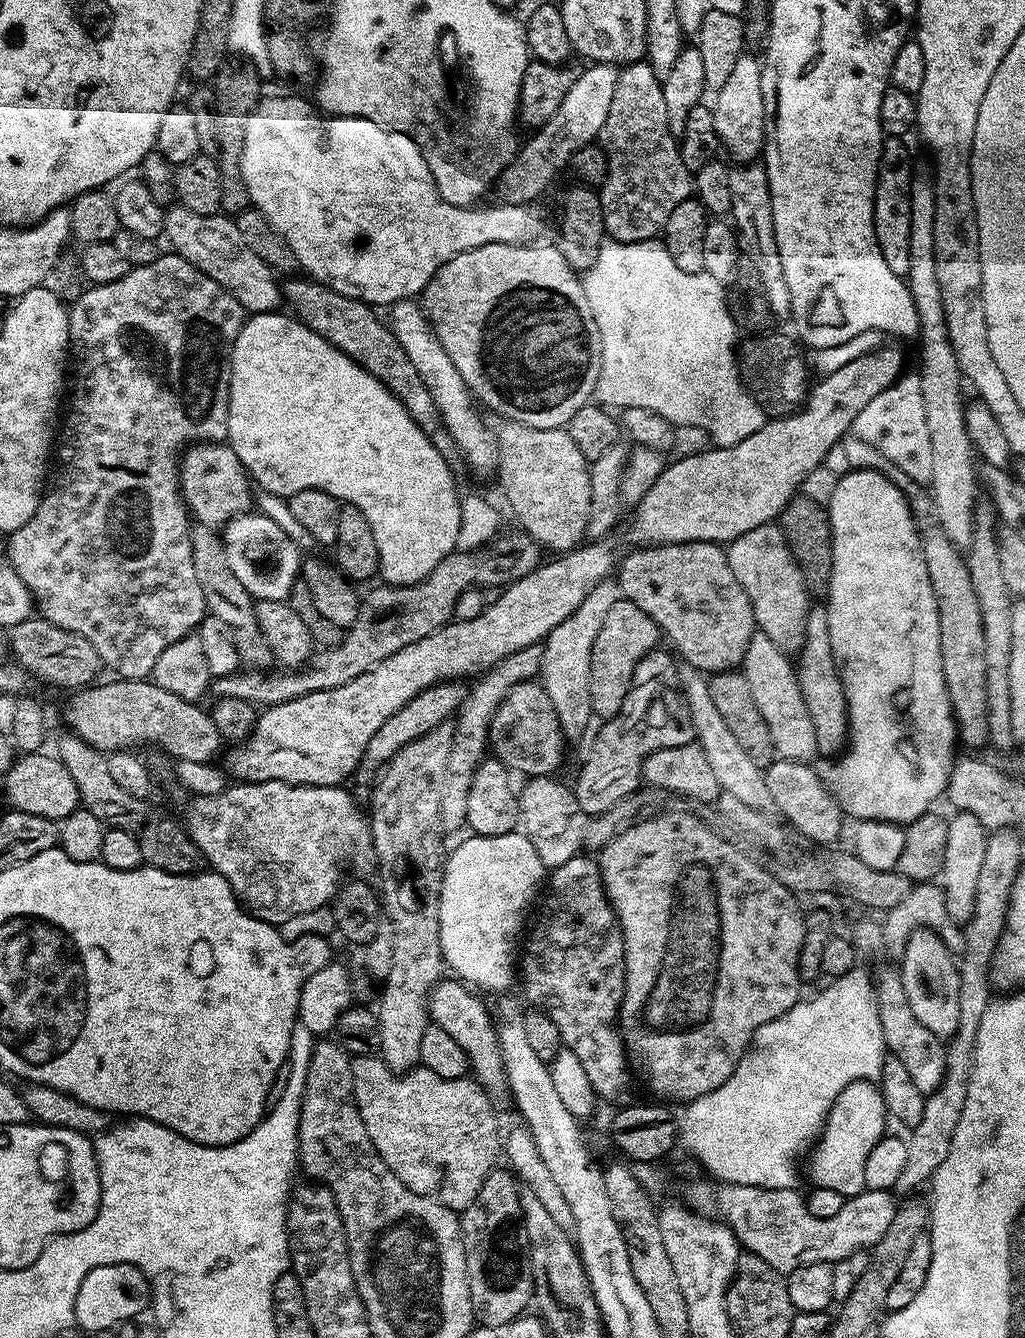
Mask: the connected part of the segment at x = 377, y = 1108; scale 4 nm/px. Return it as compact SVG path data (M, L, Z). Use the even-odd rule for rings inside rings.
M376 1054L370 1056L352 1056L351 1061L352 1085L354 1086L354 1098L358 1106L358 1114L362 1114L362 1122L366 1126L366 1134L370 1134L370 1142L374 1146L376 1153L382 1158L382 1162L386 1162L386 1166L390 1166L392 1173L407 1188L414 1190L414 1194L422 1194L426 1198L430 1198L447 1208L455 1208L457 1210L469 1208L474 1202L478 1190L482 1190L482 1182L486 1182L486 1178L492 1173L492 1169L497 1167L498 1157L502 1152L502 1131L500 1132L500 1124L496 1121L496 1112L492 1109L492 1100L488 1097L491 1095L486 1091L484 1085L472 1078L462 1080L442 1078L439 1074L434 1074L434 1070L426 1070L423 1066L417 1066L412 1071L400 1075L391 1072L386 1066L386 1062Z

